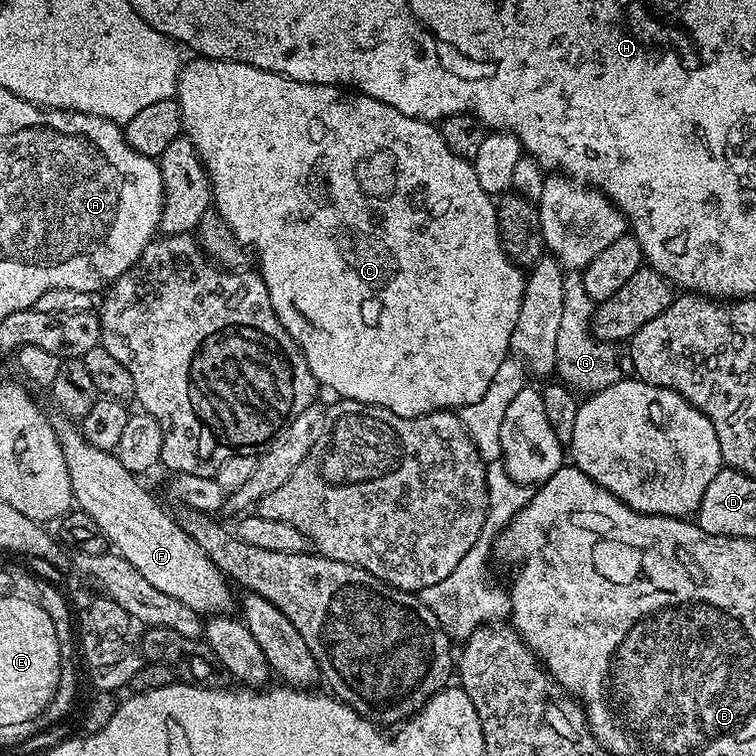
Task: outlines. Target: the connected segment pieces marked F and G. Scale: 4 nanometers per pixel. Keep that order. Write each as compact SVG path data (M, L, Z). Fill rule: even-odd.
M64 423L68 424L55 425L56 438L62 448L62 458L66 458L66 470L70 470L70 486L75 507L81 512L90 514L90 518L98 522L98 530L102 530L109 545L118 555L126 558L126 562L130 562L130 566L134 566L134 570L138 570L138 574L142 574L142 578L146 578L150 586L162 590L162 594L170 594L170 598L178 598L178 602L190 606L190 610L195 612L231 613L233 585L229 577L225 576L222 570L218 570L218 566L210 562L206 550L202 550L202 546L198 546L198 542L194 542L194 538L190 538L186 530L182 530L179 519L173 513L171 516L166 509L160 508L159 502L136 481L139 479L133 472L126 470L126 466L118 462L115 454L90 446L83 431L77 425L76 428L72 425L75 423Z
M565 275L562 290L562 318L558 329L556 372L567 387L580 394L606 390L606 386L610 386L622 376L617 364L617 345L607 340L600 340L592 332L593 311L594 301L590 298L590 294L586 294L583 275Z

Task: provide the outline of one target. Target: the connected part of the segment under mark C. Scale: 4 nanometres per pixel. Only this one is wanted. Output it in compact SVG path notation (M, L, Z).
M205 56L192 58L192 61L185 63L180 69L180 77L176 83L176 95L174 97L180 104L182 112L183 135L196 147L196 152L200 156L200 161L204 163L204 169L208 171L208 177L212 183L212 198L215 211L220 213L220 217L228 224L228 228L234 234L234 238L239 244L254 253L258 261L258 271L266 282L266 290L270 294L270 306L274 306L274 314L278 314L278 322L286 326L290 338L302 350L310 370L314 374L317 385L329 388L332 392L337 392L337 397L346 400L357 400L363 404L373 404L379 408L390 410L399 416L414 418L415 416L425 416L428 412L443 412L445 410L459 410L464 405L476 403L493 381L494 374L498 371L498 366L510 356L510 338L514 334L514 322L518 322L518 310L522 306L522 294L524 293L525 273L521 271L504 252L504 247L500 245L500 235L498 234L498 218L496 217L496 200L478 183L478 174L474 174L472 162L464 160L442 138L439 127L435 123L418 118L410 118L394 106L386 106L386 102L378 102L369 96L362 96L352 90L345 90L335 84L307 84L286 78L277 72L262 70L258 66L250 66L242 62L233 60L211 60Z

